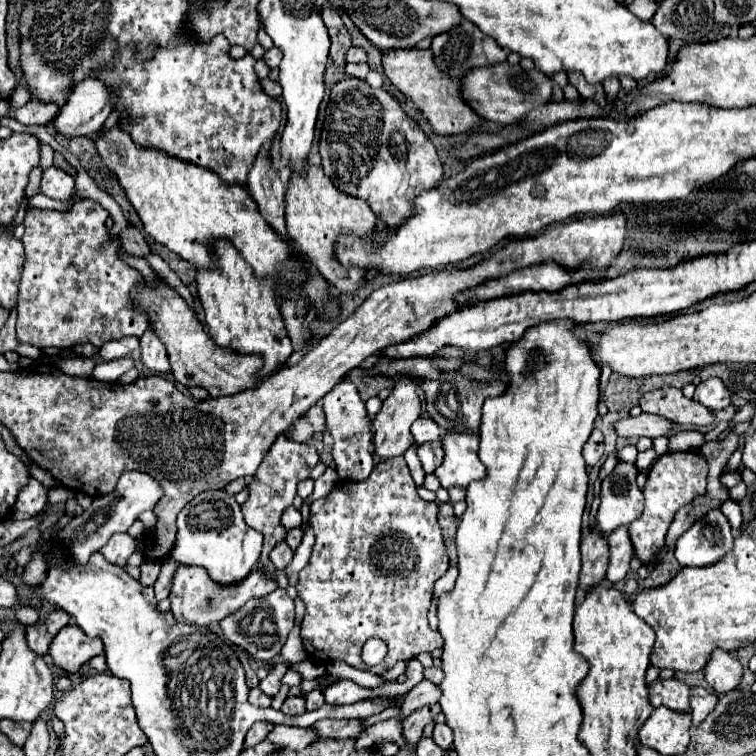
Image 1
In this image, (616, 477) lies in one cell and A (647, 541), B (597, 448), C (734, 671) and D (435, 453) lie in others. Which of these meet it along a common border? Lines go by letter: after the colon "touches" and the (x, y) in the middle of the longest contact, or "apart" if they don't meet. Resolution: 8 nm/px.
A: touches (643, 507)
B: apart
C: apart
D: apart

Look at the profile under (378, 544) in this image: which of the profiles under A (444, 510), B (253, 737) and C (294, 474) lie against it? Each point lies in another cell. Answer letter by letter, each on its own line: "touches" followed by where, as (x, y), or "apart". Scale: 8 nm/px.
A: touches (442, 536)
B: apart
C: apart

